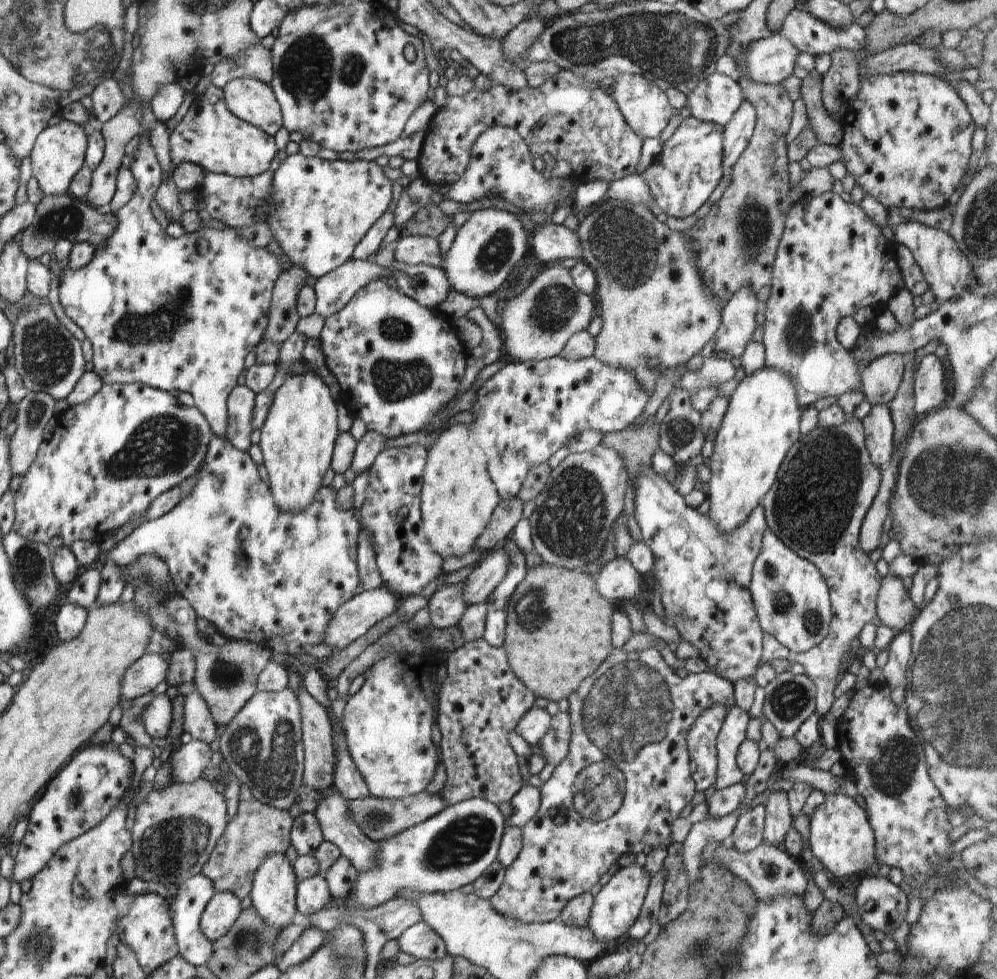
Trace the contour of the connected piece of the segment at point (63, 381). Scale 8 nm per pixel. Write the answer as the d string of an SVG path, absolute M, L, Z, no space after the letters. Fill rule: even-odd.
M36 304L22 312L13 325L14 364L29 392L46 392L54 400L67 399L85 374L82 343L58 320L50 304Z

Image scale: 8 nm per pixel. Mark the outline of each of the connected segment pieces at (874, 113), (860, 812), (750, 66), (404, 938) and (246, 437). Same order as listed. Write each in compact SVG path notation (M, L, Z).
M914 72L870 76L860 82L860 90L853 100L852 110L856 112L856 118L846 126L839 148L846 159L848 174L864 194L878 200L887 210L906 207L932 211L948 205L950 196L967 174L976 128L966 104L950 82L936 75Z
M841 793L826 795L825 802L822 802L822 806L818 806L812 814L808 828L810 850L814 854L814 859L819 862L819 868L830 878L848 878L854 874L862 874L877 862L876 840L867 811L850 796Z
M774 33L767 38L752 42L750 48L746 50L746 76L750 80L762 82L763 84L779 84L784 82L788 76L794 75L794 62L798 60L800 50L794 48L794 44L790 40L786 40L786 36Z
M423 921L410 926L398 936L400 951L418 960L442 960L447 955L444 940Z
M235 385L227 400L226 438L241 452L247 452L252 446L250 440L254 431L252 416L256 404L256 394L248 386Z

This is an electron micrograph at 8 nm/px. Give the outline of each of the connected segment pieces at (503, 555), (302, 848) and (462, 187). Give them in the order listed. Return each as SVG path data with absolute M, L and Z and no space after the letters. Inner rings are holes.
M504 546L489 552L478 568L464 580L464 602L468 605L484 604L498 588L510 570L510 556Z
M302 813L293 820L290 831L290 844L298 855L314 856L324 841L322 826L313 813Z
M492 126L482 132L476 144L472 146L468 170L451 186L447 198L462 204L470 204L498 192L498 198L514 204L516 208L521 208L526 213L531 212L536 206L546 207L552 203L555 204L556 211L549 220L558 226L563 225L568 215L574 212L574 200L570 199L570 193L567 195L561 193L565 180L554 176L544 178L542 173L533 168L532 158L527 151L526 142L512 128Z

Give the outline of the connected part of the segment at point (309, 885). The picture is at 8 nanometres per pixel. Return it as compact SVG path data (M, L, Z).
M322 874L306 878L298 883L296 909L302 915L312 916L334 901L330 895L326 880Z

